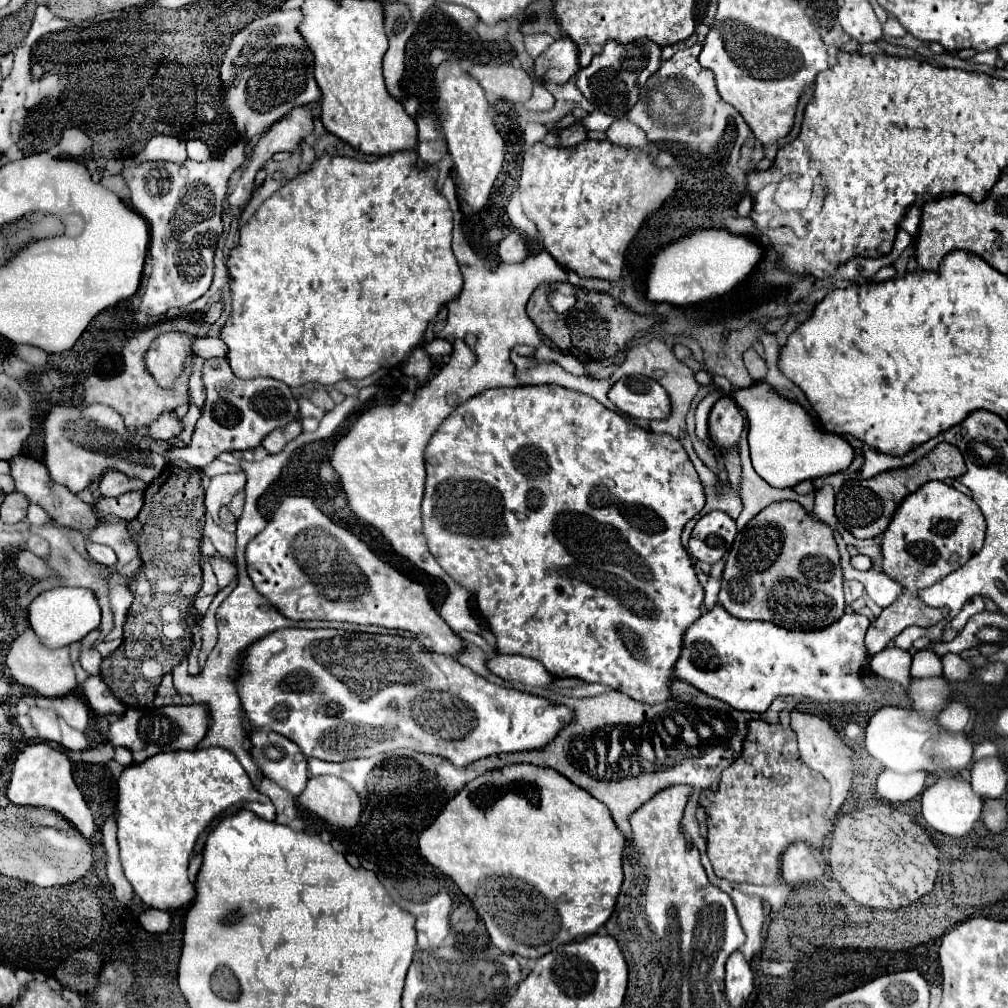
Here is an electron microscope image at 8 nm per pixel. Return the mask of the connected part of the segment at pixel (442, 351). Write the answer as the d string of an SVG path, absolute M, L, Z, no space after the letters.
M433 339L431 343L425 343L423 345L425 353L429 357L437 357L437 355L449 355L451 353L451 343L445 341L445 339Z

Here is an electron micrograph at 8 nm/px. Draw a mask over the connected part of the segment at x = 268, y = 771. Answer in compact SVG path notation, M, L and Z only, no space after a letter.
M251 731L251 757L261 773L295 797L307 785L307 759L287 737L271 731Z

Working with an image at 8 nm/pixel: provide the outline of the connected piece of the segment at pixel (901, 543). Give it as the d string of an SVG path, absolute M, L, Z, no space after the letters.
M929 481L899 505L891 525L883 533L883 543L881 543L883 573L893 581L901 583L905 589L911 591L923 589L941 581L955 569L959 569L967 559L971 559L983 547L983 541L985 541L985 519L981 509L975 505L975 501L947 483Z

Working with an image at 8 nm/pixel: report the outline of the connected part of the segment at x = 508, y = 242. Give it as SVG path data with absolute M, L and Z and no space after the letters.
M509 233L501 243L499 243L499 257L507 263L519 263L529 255L527 251L527 241L519 233Z

